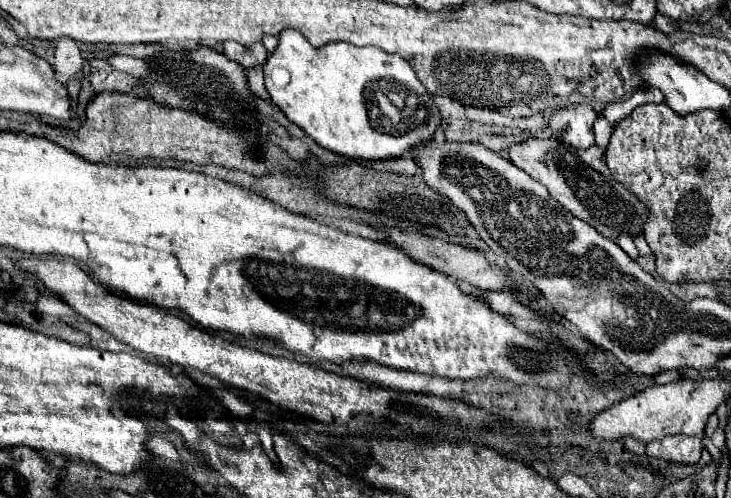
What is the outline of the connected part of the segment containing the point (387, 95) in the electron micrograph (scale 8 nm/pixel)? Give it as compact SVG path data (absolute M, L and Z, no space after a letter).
M286 29L280 33L276 51L264 65L266 91L286 117L304 129L318 145L336 155L354 161L386 161L398 159L410 149L432 143L438 127L444 125L442 113L434 103L434 95L418 81L406 59L376 47L356 47L350 43L328 43L314 49L302 33Z

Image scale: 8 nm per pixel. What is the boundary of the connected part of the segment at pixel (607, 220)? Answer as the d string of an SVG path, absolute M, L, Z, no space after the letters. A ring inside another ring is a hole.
M530 139L524 145L514 145L508 149L508 159L524 169L532 179L542 183L550 195L562 203L574 217L590 223L604 237L616 239L626 233L630 237L642 235L642 229L648 219L648 209L628 193L628 189L614 181L610 169L604 161L604 149L592 145L590 149L576 149L572 145L564 145L558 139Z

